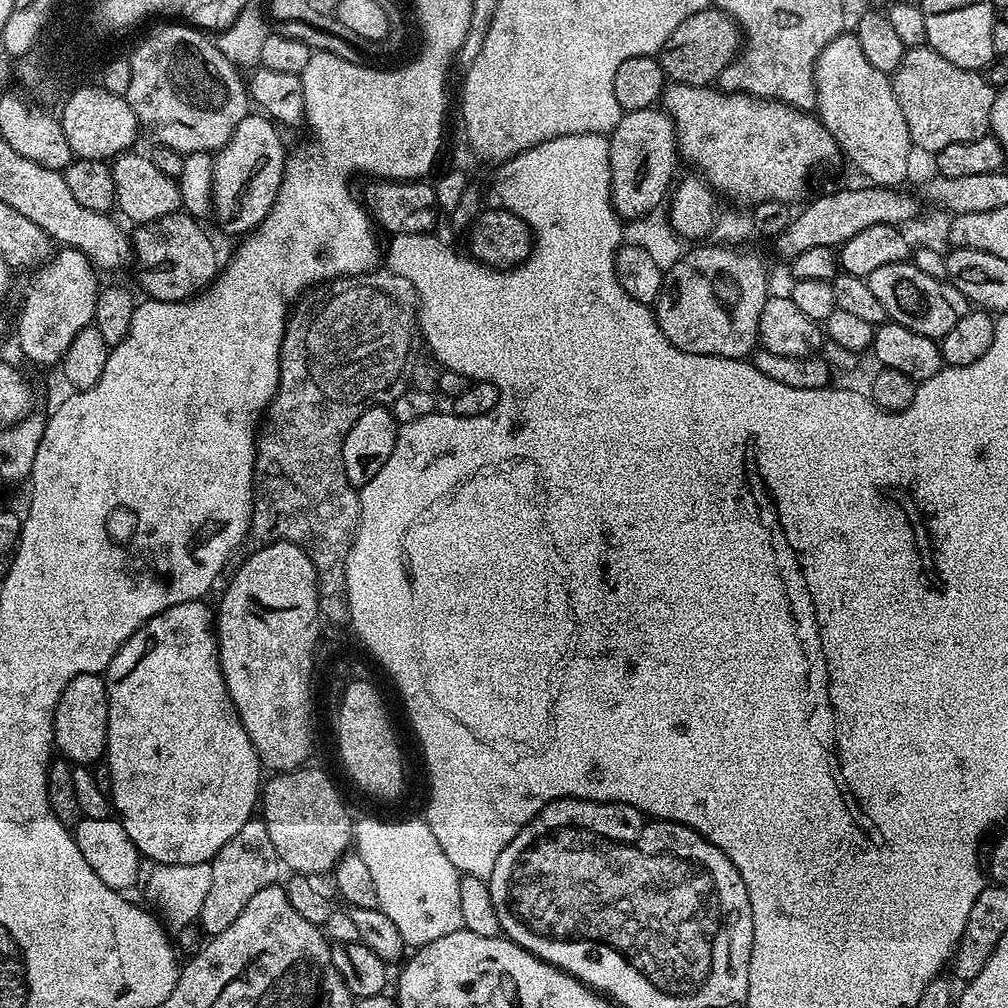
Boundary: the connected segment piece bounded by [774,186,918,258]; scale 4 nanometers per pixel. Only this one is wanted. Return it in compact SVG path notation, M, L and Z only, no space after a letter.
M867 186L868 188L844 188L841 192L832 192L829 196L820 196L817 198L813 204L808 204L804 208L804 212L797 211L795 215L792 217L792 221L790 222L790 226L785 230L785 232L775 239L774 244L776 244L776 248L781 252L785 258L791 258L797 256L798 254L802 254L802 250L810 250L814 246L826 246L827 248L835 249L837 246L845 244L847 240L850 238L854 238L854 234L862 234L862 230L870 230L870 226L882 226L883 224L895 224L897 226L901 226L907 220L914 219L918 216L918 210L916 210L916 200L911 196L908 192L900 192L904 190L897 190L892 186Z

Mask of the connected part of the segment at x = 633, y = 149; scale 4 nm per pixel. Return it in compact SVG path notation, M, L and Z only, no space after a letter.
M653 106L646 110L624 112L618 122L618 126L612 129L608 136L608 145L610 146L608 157L610 158L612 205L621 221L636 220L640 216L646 216L649 212L661 207L673 187L674 179L672 180L672 175L676 172L676 164L678 165L676 127L663 107Z

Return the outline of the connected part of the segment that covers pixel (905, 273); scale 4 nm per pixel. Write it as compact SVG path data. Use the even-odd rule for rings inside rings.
M913 262L882 266L868 275L866 281L884 307L887 319L893 324L914 330L914 334L942 337L970 308L968 299L956 287L943 279L924 274Z

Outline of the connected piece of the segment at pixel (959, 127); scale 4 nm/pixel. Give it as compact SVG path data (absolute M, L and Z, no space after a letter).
M921 46L905 51L891 82L898 106L902 106L902 114L906 117L910 138L919 151L921 148L924 152L935 154L946 150L946 146L951 146L954 142L974 142L974 138L989 135L997 89L979 71L954 66L954 62L946 62L946 58L942 58L942 54L938 54L933 48Z

